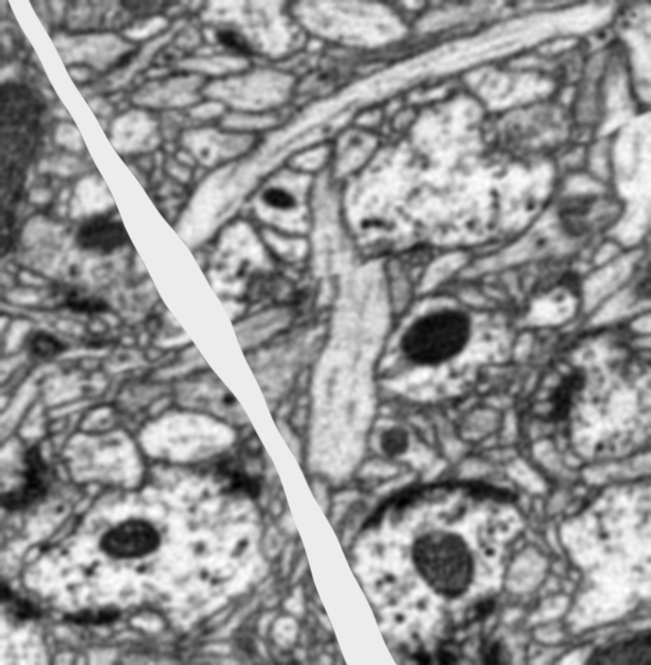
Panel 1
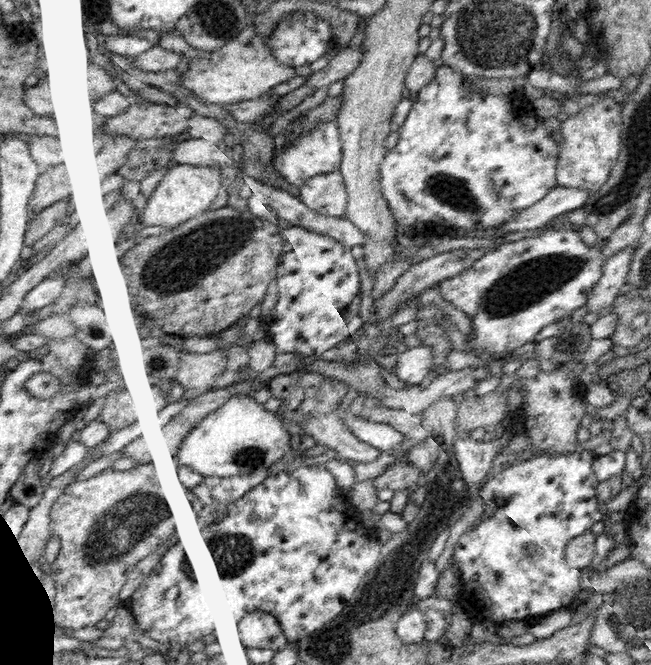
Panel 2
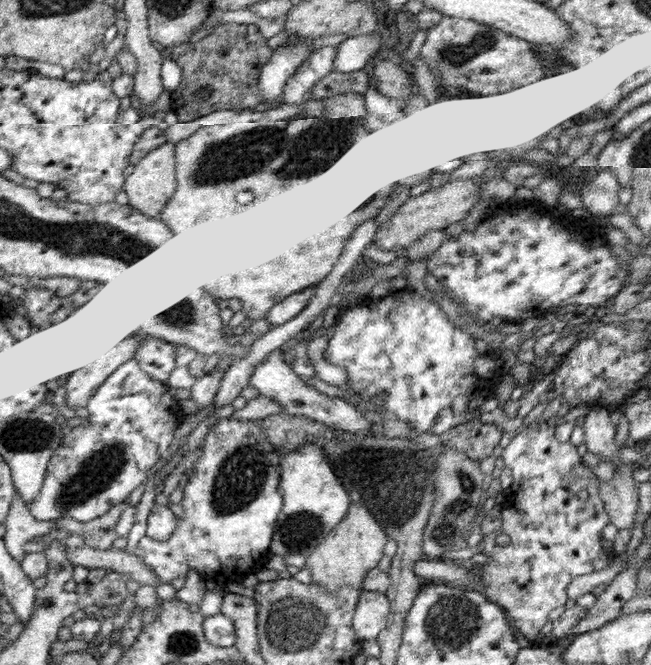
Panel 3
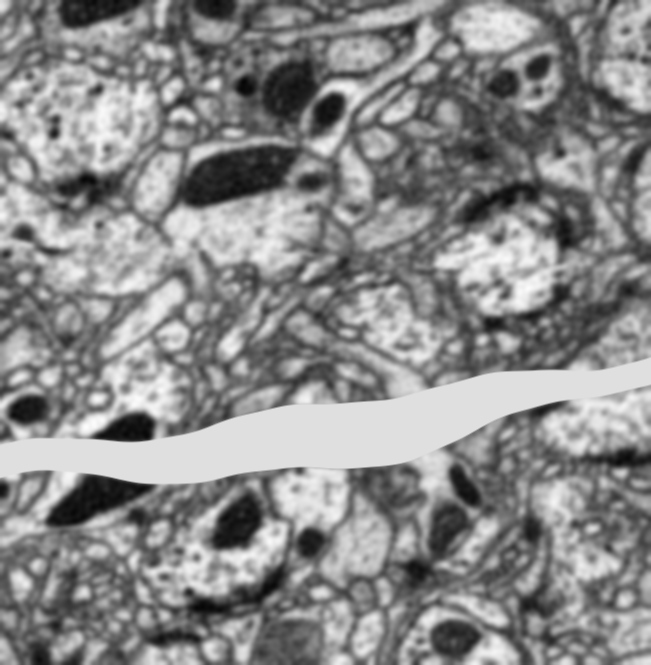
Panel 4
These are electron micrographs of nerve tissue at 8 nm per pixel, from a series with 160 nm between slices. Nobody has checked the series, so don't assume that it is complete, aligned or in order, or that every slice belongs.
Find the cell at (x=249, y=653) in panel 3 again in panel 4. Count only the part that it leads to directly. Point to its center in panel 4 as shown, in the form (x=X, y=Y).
(x=242, y=630)

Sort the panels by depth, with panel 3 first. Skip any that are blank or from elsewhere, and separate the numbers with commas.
3, 4, 1, 2

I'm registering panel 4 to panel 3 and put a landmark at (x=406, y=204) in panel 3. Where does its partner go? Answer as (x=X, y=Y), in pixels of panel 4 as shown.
(x=397, y=200)

